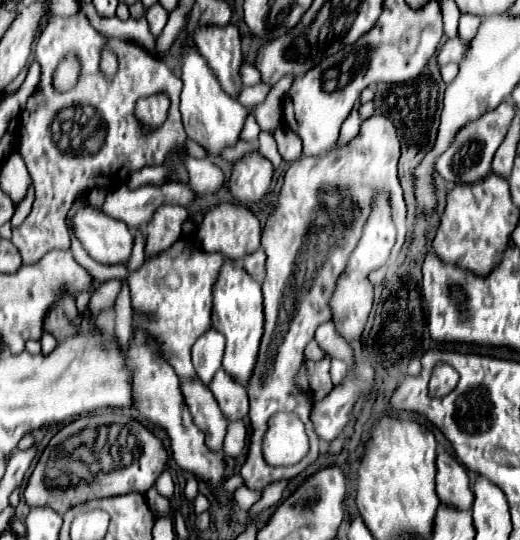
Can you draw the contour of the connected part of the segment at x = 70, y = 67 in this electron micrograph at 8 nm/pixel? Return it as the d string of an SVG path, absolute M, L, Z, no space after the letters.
M67 56L67 58L59 64L59 68L57 68L57 72L55 72L55 86L57 86L59 90L69 90L69 88L75 84L77 74L79 74L79 64L77 64L77 60L75 60L73 56Z

